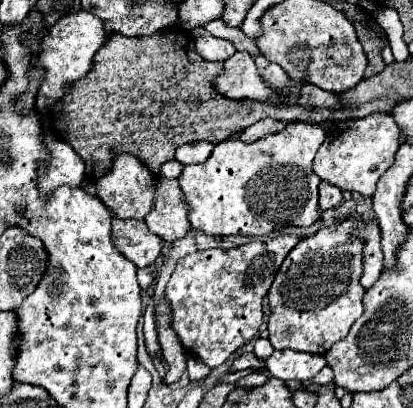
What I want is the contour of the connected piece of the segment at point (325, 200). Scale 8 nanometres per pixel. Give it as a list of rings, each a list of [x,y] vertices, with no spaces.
[[[321,183],[319,185],[319,209],[325,211],[331,209],[331,207],[337,207],[339,203],[343,201],[343,195],[341,195],[341,189],[329,185],[329,183]]]

